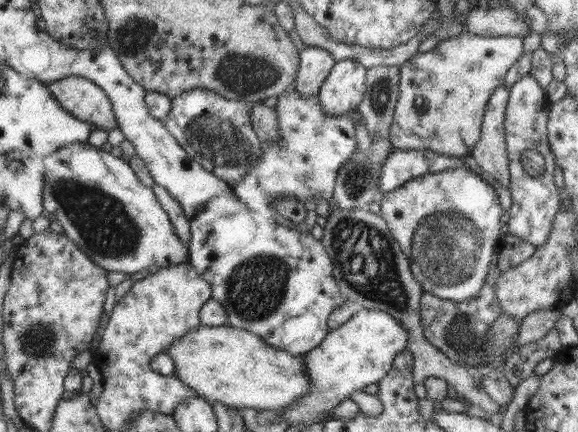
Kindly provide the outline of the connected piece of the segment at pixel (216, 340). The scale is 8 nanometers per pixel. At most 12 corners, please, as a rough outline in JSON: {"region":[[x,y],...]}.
{"region":[[229,325],[165,349],[173,375],[240,413],[310,390],[304,354]]}

